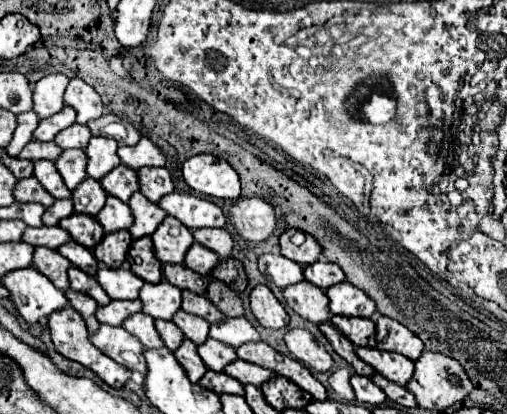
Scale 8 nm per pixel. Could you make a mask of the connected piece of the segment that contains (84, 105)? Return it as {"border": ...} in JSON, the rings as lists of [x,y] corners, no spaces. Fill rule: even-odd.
{"border":[[[80,77],[70,79],[66,93],[64,93],[66,105],[76,109],[76,123],[88,123],[90,119],[98,119],[104,115],[104,105],[100,95],[96,93],[94,87],[90,87],[86,81]]]}

